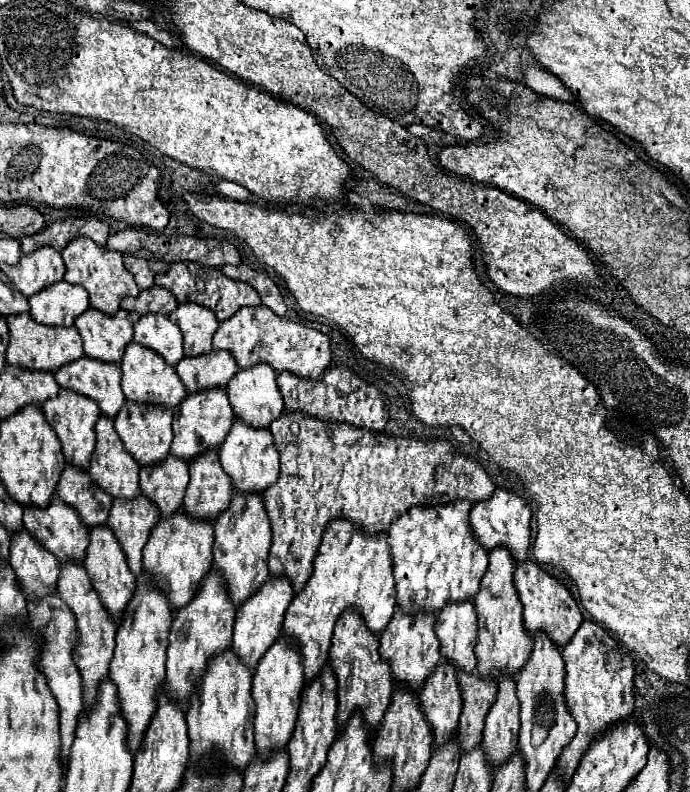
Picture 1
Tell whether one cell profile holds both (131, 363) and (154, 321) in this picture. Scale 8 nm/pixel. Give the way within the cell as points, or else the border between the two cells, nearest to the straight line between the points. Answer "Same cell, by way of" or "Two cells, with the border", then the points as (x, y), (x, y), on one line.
Two cells, with the border (133, 340), (135, 343), (144, 345), (144, 348), (149, 348), (152, 349), (152, 352), (159, 353), (169, 365), (175, 367)

